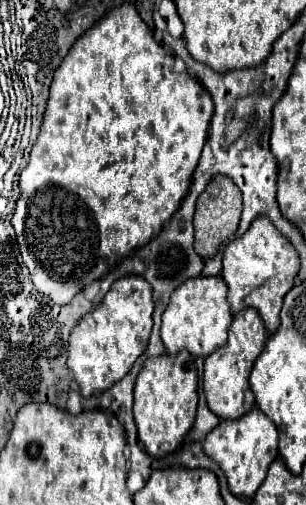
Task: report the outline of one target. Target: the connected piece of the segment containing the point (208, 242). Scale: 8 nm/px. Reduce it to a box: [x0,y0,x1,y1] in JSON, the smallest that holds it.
[193,176,241,260]

